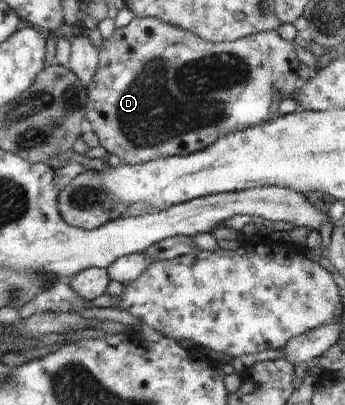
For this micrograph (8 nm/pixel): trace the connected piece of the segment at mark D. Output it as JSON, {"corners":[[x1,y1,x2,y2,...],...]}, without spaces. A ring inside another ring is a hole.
{"corners":[[136,17,125,27,115,28,113,34,108,39,103,40,103,44,99,49,96,74,86,88,86,118,91,124,92,130,98,136,102,148,108,150,110,154,116,154,121,163,141,165,148,161,166,157,185,157,209,147,213,142,227,134,273,121,278,117,277,110,281,100,288,95,292,95,292,92,296,90,296,80,298,80,298,68,300,68,300,65,301,62,296,58,294,46,290,42,282,40,274,31,262,31,248,38,244,37,242,40,236,40,236,42,212,44,212,42,206,42,206,39,202,40,193,32,171,25,159,18]]}

